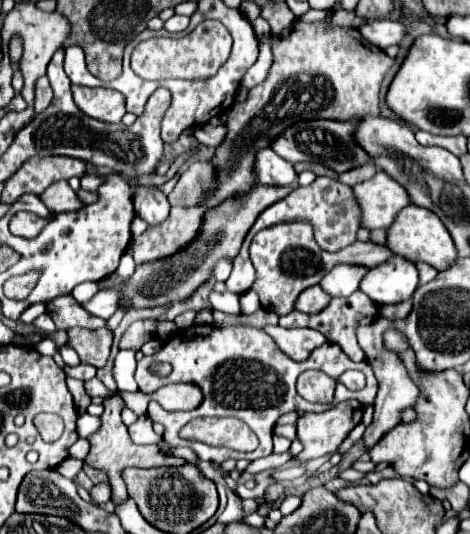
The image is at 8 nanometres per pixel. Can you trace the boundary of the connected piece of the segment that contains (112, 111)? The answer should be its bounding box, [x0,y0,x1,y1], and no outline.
[72,84,124,122]

